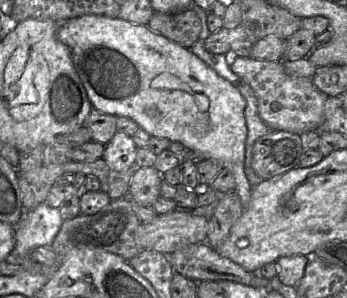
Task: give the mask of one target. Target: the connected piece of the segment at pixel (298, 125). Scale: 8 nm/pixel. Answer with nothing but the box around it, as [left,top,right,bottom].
[230,57,329,135]

